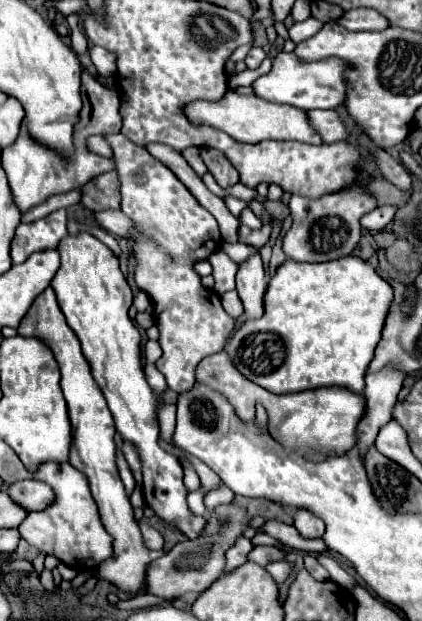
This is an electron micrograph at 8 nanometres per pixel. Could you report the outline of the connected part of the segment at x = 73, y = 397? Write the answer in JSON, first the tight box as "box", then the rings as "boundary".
{"box":[17,287,165,593],"boundary":[[[47,287],[41,295],[37,295],[33,305],[29,307],[25,317],[21,319],[21,325],[17,327],[17,331],[23,337],[41,337],[49,345],[49,349],[53,351],[57,365],[59,365],[59,371],[61,371],[61,389],[63,389],[67,409],[69,409],[69,419],[73,425],[73,445],[71,445],[69,463],[75,469],[85,473],[85,477],[89,481],[91,495],[99,507],[101,523],[105,525],[107,533],[113,535],[113,557],[99,565],[97,577],[111,581],[121,591],[143,593],[145,591],[145,569],[147,569],[147,565],[165,553],[163,550],[147,549],[143,545],[139,523],[133,517],[133,507],[125,495],[125,489],[123,489],[123,483],[119,477],[119,469],[117,469],[117,461],[115,461],[117,449],[115,449],[115,441],[113,441],[113,437],[115,437],[113,417],[107,409],[103,393],[99,393],[97,383],[93,381],[91,367],[81,353],[81,343],[79,343],[77,335],[69,329],[65,315],[61,313],[59,303],[57,303],[51,287]]]}

